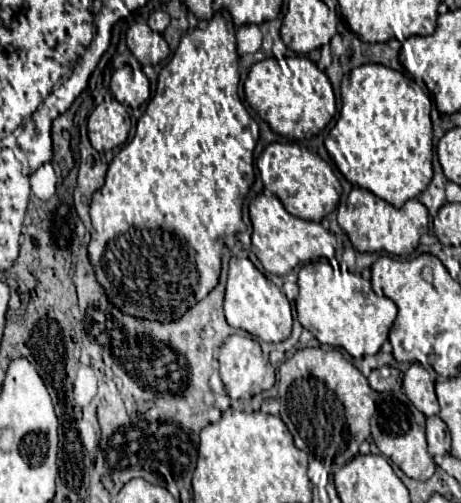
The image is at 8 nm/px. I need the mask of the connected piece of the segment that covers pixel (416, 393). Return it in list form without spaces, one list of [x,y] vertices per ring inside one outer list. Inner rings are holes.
[[[413,363],[403,375],[403,391],[409,401],[427,417],[439,415],[439,403],[435,397],[435,383],[421,363]]]

